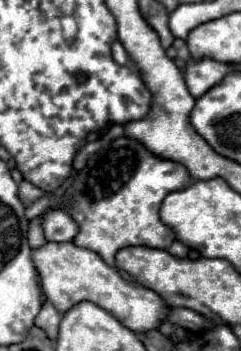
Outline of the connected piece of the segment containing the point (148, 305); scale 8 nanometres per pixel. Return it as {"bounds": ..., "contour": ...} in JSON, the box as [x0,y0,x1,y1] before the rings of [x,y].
{"bounds":[32,243,168,333],"contour":[[[46,243],[38,249],[32,249],[32,261],[38,269],[46,299],[60,313],[66,313],[80,301],[92,301],[136,333],[140,333],[140,329],[156,329],[162,321],[166,321],[164,313],[168,311],[168,307],[154,291],[142,285],[126,283],[114,267],[106,265],[100,255],[92,253],[90,249],[82,249],[74,243]]]}

